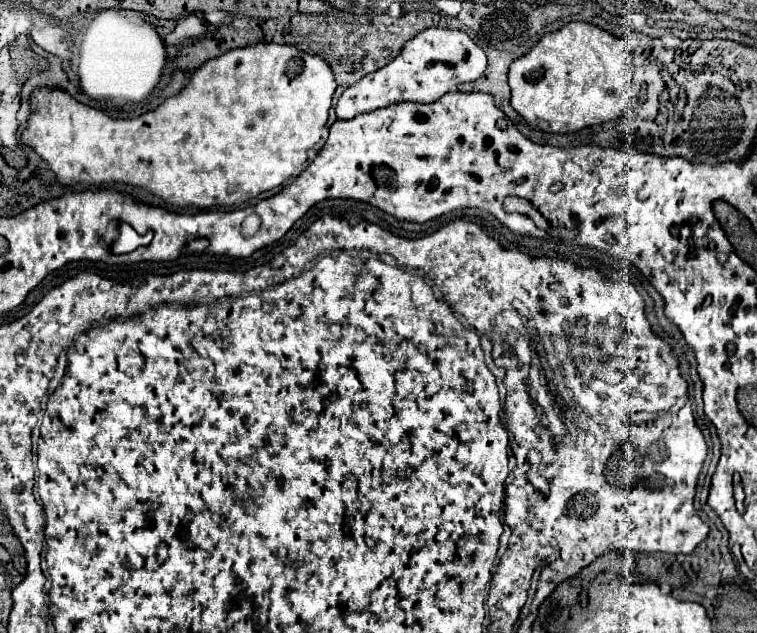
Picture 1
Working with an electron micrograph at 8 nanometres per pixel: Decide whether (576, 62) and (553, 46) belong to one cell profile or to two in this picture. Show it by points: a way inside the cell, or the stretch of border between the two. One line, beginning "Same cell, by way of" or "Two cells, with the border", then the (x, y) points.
Same cell, by way of (566, 49)

